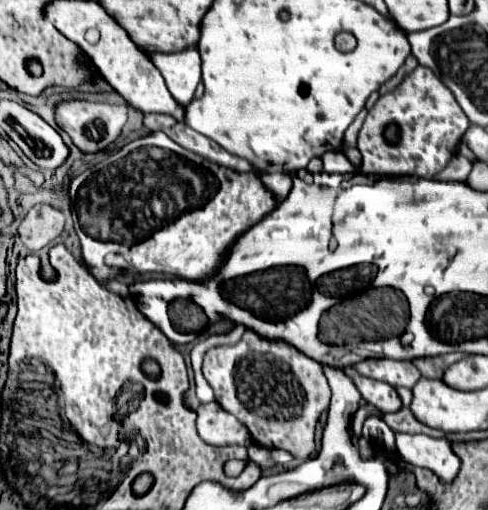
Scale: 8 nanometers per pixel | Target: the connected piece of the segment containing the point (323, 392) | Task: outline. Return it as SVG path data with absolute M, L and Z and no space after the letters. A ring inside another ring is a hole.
M247 328L237 344L217 346L205 354L203 374L215 390L215 400L249 428L255 444L283 448L301 460L313 454L315 426L331 398L327 378L315 360L283 340L265 340Z

